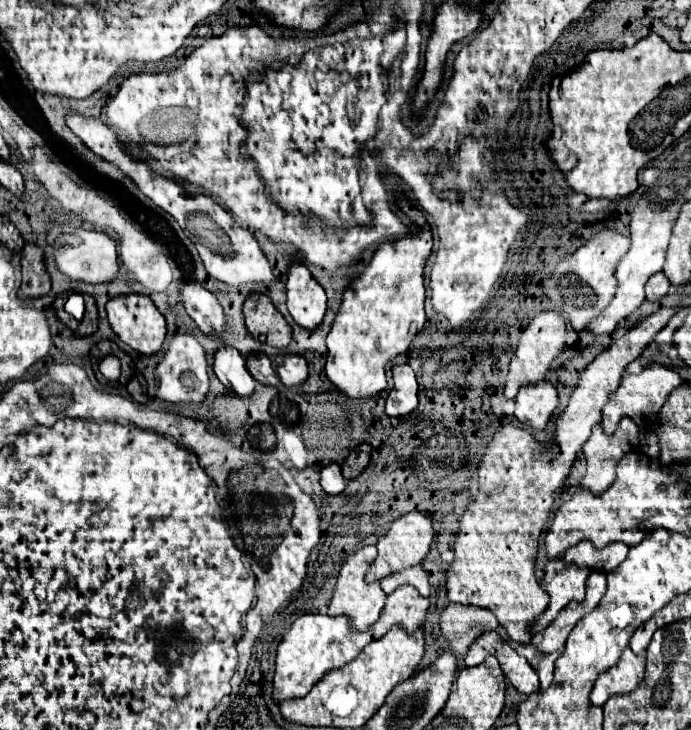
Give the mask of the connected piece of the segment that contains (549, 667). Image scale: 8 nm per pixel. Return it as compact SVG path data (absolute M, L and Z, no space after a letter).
M536 652L532 658L530 658L530 664L534 666L538 678L540 678L540 688L546 690L552 682L552 672L554 672L554 662L558 660L558 654L542 654L542 652Z

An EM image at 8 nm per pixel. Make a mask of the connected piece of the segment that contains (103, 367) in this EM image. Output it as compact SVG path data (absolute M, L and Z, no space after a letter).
M108 355L99 363L99 370L110 382L115 382L121 374L121 363L116 356Z

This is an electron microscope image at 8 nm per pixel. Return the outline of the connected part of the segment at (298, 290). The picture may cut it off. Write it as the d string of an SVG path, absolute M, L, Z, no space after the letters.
M290 262L286 274L286 306L304 328L316 328L326 312L326 294L302 262Z

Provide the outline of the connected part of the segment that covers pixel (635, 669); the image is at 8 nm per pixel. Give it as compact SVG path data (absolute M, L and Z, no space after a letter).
M626 648L618 664L602 672L598 676L598 682L594 682L594 690L590 692L590 704L604 706L610 696L632 692L644 678L644 664L644 656L636 656L630 648Z

